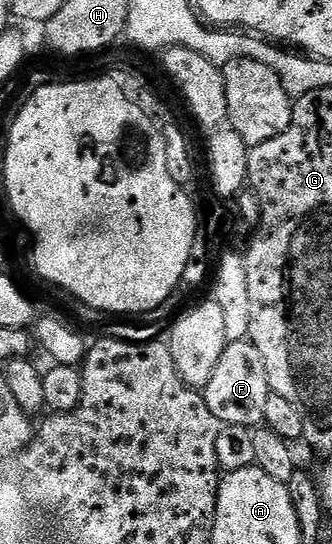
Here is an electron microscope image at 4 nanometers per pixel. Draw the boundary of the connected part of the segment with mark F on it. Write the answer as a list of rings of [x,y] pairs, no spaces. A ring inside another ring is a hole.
[[[249,339],[227,343],[204,389],[208,410],[216,414],[219,425],[231,424],[248,429],[261,425],[264,421],[264,405],[270,394],[268,370],[264,370],[264,358],[260,358],[260,350],[256,350]]]

